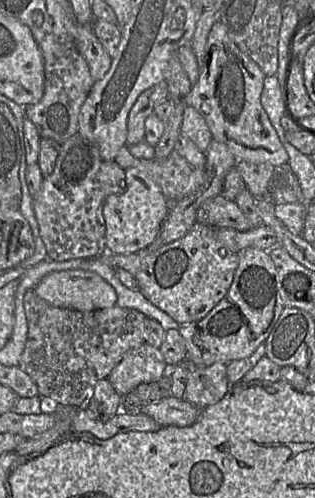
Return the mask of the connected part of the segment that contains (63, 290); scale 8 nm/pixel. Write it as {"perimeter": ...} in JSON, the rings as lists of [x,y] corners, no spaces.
{"perimeter":[[[65,270],[47,274],[36,287],[37,295],[55,307],[94,311],[116,305],[112,285],[95,272]]]}

